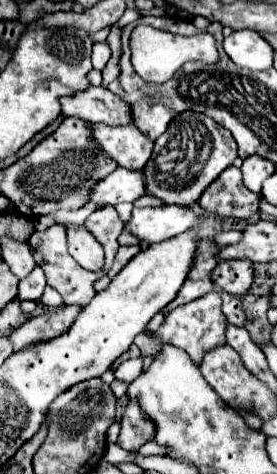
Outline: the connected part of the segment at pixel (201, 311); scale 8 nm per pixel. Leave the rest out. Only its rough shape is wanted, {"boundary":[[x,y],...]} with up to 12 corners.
{"boundary":[[219,292],[173,308],[141,354],[169,342],[199,364],[207,350],[225,344]]}

